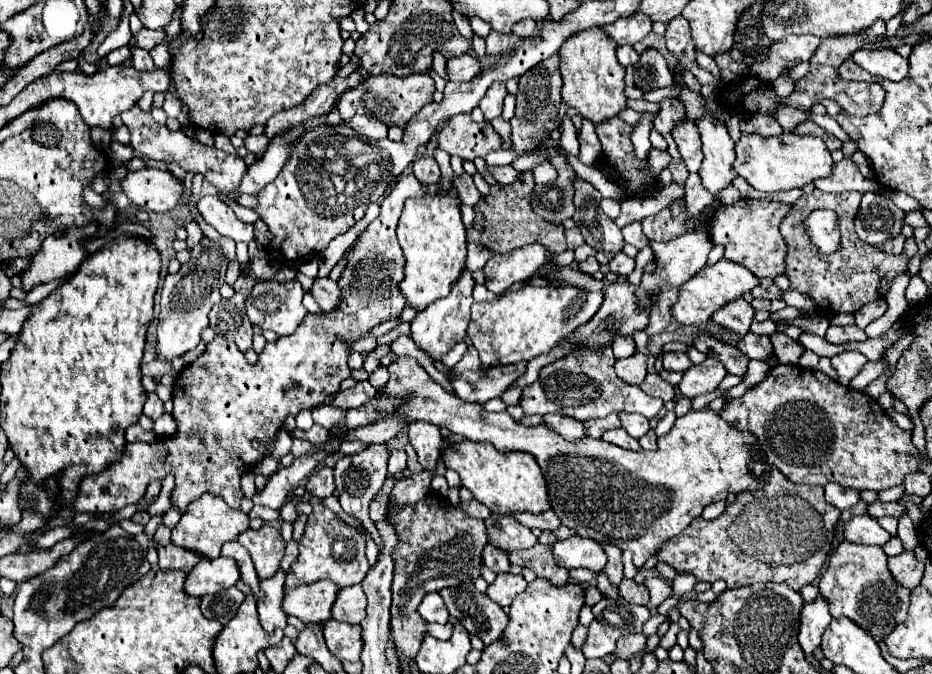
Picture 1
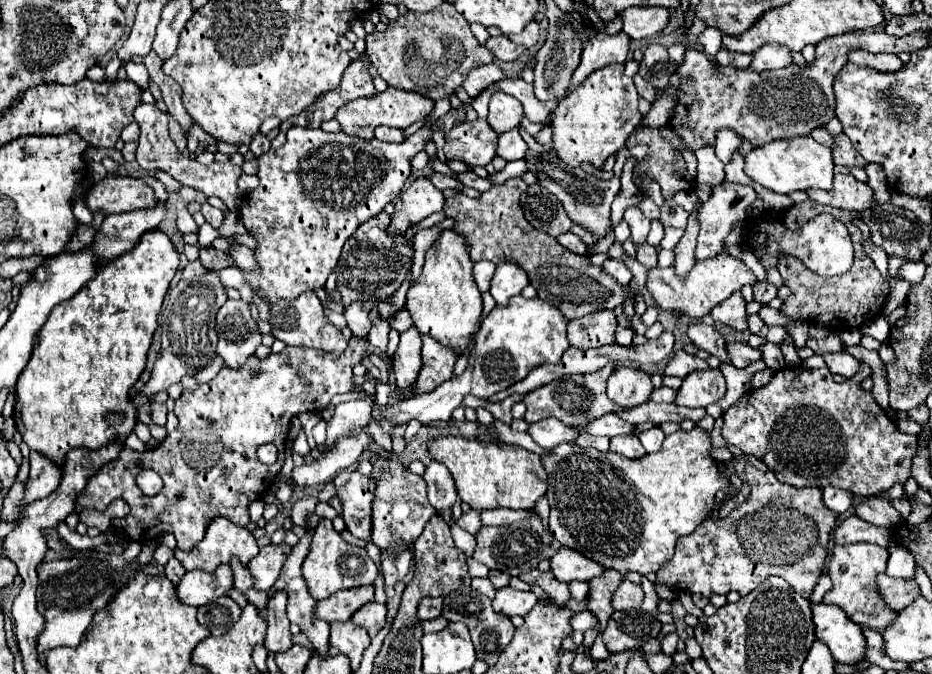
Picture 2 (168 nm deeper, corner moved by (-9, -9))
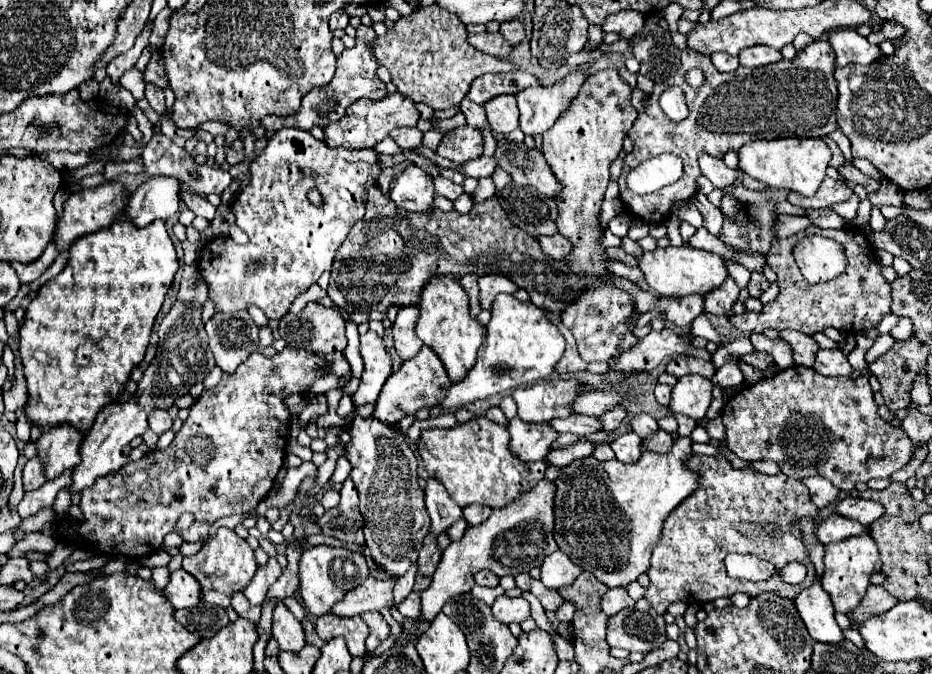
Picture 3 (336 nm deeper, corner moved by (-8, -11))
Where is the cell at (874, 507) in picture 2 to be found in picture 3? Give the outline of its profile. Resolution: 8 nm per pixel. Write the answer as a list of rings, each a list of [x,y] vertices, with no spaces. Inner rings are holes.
[[[843,497],[837,505],[835,505],[835,513],[847,517],[847,519],[853,519],[853,521],[859,521],[863,523],[865,527],[869,523],[873,523],[875,519],[879,519],[883,515],[883,505],[877,503],[877,501],[865,501],[861,497]]]

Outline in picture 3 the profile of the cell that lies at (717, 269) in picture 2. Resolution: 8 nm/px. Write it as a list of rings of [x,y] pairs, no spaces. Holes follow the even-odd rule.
[[[681,245],[681,247],[657,247],[653,253],[643,253],[637,259],[639,269],[645,273],[645,281],[647,285],[657,291],[657,295],[661,297],[673,297],[673,295],[705,295],[709,291],[713,291],[715,287],[719,287],[723,283],[723,279],[729,275],[725,269],[725,263],[719,255],[709,253],[709,251],[699,251],[693,249],[689,245]]]

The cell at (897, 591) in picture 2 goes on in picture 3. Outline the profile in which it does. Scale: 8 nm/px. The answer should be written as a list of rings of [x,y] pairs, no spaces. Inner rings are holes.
[[[869,585],[865,597],[861,599],[859,607],[855,607],[855,611],[851,611],[851,619],[855,623],[863,623],[865,619],[885,613],[887,609],[891,609],[897,601],[881,587],[881,585]]]

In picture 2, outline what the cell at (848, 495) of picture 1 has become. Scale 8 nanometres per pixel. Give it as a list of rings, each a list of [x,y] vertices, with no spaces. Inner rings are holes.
[[[824,487],[824,505],[834,511],[834,513],[844,513],[852,507],[852,499],[854,495],[844,491],[844,489],[836,489],[836,487]]]

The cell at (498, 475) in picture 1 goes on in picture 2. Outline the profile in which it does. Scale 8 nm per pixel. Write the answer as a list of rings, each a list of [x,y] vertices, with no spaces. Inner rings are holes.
[[[436,437],[428,443],[432,459],[444,463],[454,481],[458,495],[476,511],[486,509],[534,509],[546,495],[546,473],[540,455],[514,445],[480,443],[464,437]]]

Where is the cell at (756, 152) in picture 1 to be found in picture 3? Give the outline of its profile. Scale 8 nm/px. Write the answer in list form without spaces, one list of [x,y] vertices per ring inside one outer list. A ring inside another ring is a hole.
[[[787,137],[787,139],[773,139],[773,141],[751,141],[743,145],[739,151],[739,169],[769,187],[775,189],[789,189],[797,191],[805,197],[811,197],[817,193],[821,181],[825,179],[825,169],[831,161],[831,149],[821,139],[799,139],[799,137]]]

